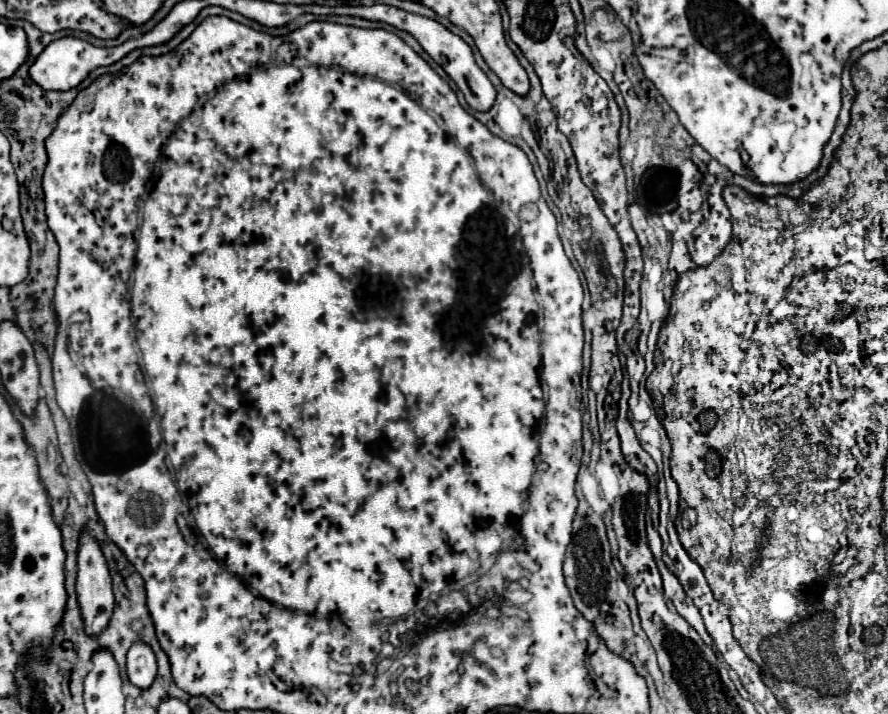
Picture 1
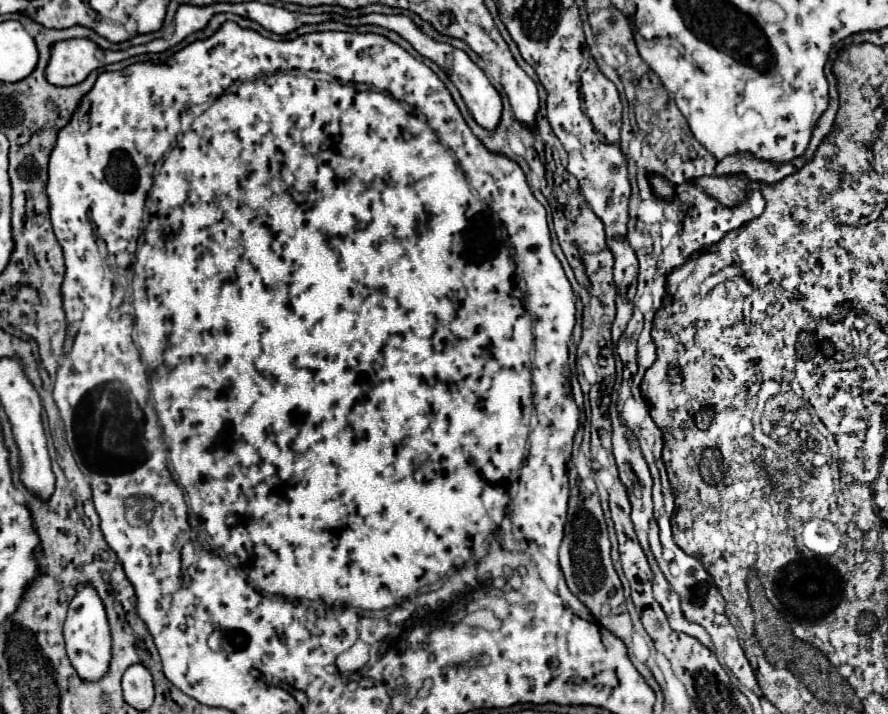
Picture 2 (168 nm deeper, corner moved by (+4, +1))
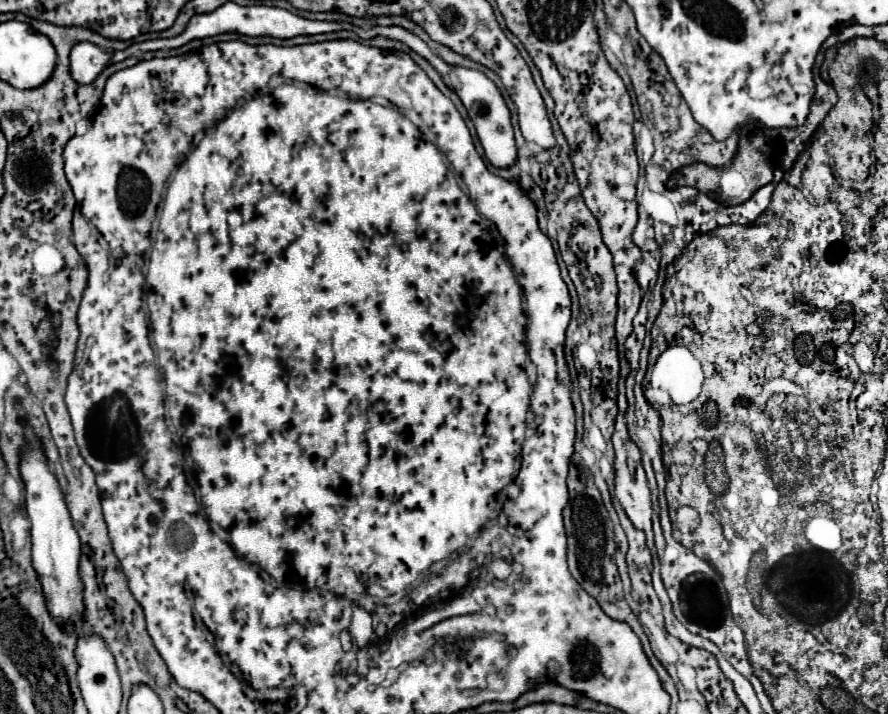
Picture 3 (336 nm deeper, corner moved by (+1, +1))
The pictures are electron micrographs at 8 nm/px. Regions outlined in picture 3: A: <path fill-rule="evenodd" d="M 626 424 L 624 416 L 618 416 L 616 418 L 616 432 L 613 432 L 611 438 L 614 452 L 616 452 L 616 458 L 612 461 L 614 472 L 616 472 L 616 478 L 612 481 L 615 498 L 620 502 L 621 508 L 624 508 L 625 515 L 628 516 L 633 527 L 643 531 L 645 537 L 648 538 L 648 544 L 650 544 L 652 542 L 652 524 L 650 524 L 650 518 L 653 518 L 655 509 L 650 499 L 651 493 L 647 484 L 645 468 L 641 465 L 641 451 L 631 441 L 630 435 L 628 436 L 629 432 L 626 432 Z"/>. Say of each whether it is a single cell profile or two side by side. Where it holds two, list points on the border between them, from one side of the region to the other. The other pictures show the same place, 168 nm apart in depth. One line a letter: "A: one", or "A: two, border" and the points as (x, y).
A: one

